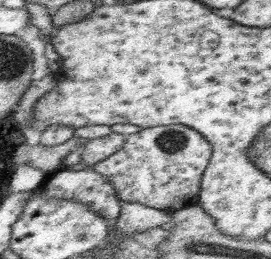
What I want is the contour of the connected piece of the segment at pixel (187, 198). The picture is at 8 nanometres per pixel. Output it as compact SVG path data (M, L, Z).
M174 124L142 128L128 135L124 147L94 169L105 175L122 200L172 211L198 202L203 176L215 147L196 128Z

